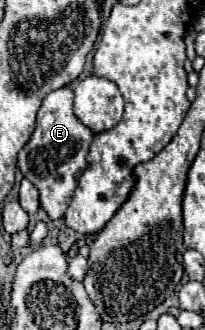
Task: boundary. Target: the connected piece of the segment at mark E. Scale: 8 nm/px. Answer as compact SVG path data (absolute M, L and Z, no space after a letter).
M69 87L51 91L43 99L41 109L37 111L37 125L31 139L19 151L19 169L39 189L41 207L51 219L63 217L75 191L77 177L87 167L87 153L91 141L91 129L79 123L79 119L73 113L73 91Z

